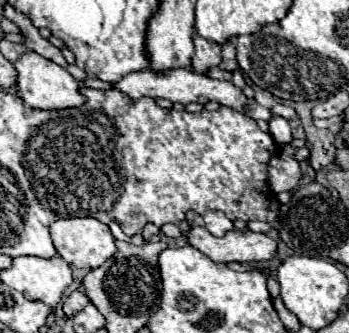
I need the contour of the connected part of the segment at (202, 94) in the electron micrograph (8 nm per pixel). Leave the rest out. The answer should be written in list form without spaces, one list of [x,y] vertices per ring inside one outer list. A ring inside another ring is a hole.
[[[144,69],[144,71],[136,71],[130,73],[128,77],[120,79],[118,83],[114,83],[114,87],[122,93],[126,93],[132,101],[148,95],[154,99],[168,99],[172,103],[202,103],[206,105],[208,101],[218,101],[220,105],[232,107],[238,113],[244,113],[252,119],[264,119],[268,121],[272,117],[272,113],[264,107],[260,107],[254,99],[248,99],[238,87],[234,87],[230,81],[218,81],[218,79],[210,79],[206,75],[200,75],[192,69],[170,69],[170,71],[152,71],[152,69]]]

